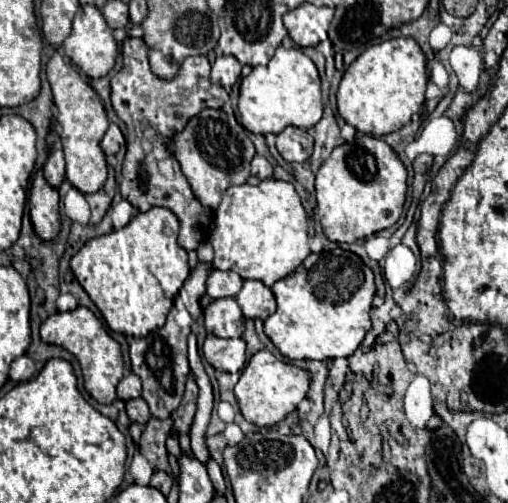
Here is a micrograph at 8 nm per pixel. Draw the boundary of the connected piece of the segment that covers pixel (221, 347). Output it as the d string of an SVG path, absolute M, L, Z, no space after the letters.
M208 335L204 341L204 357L218 371L240 373L246 363L246 343L244 339L222 339Z

